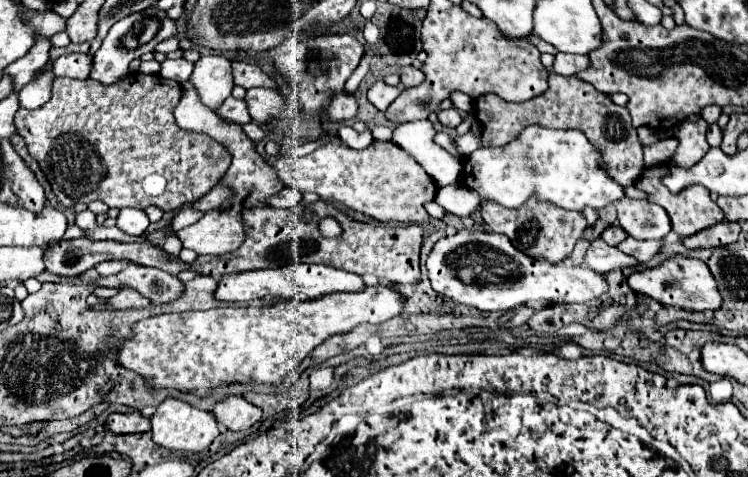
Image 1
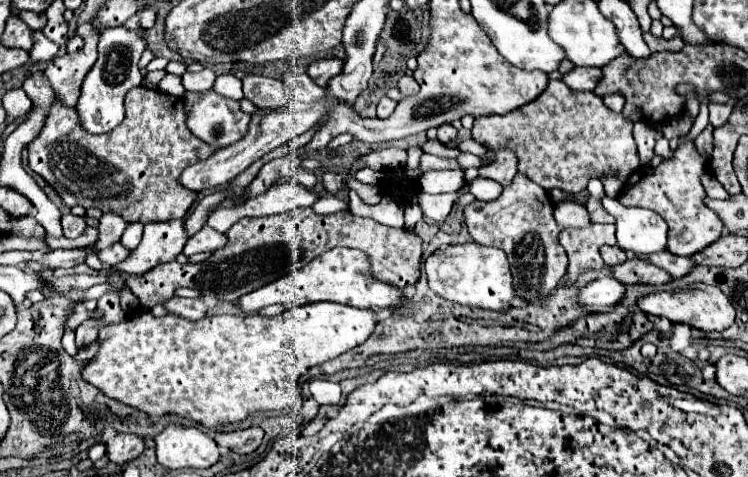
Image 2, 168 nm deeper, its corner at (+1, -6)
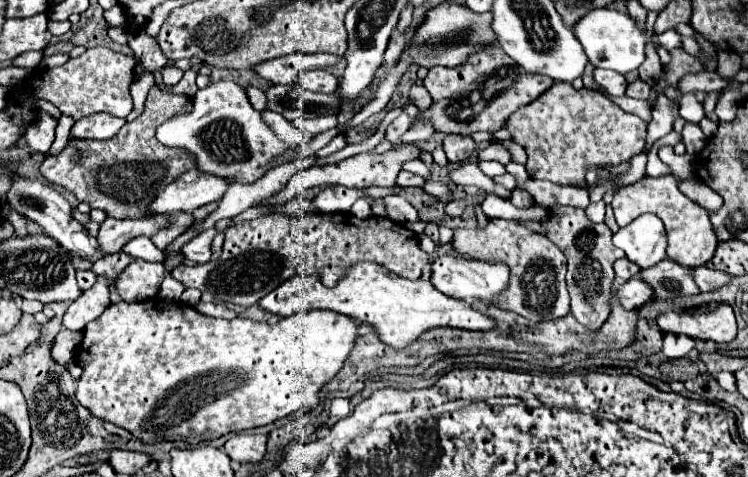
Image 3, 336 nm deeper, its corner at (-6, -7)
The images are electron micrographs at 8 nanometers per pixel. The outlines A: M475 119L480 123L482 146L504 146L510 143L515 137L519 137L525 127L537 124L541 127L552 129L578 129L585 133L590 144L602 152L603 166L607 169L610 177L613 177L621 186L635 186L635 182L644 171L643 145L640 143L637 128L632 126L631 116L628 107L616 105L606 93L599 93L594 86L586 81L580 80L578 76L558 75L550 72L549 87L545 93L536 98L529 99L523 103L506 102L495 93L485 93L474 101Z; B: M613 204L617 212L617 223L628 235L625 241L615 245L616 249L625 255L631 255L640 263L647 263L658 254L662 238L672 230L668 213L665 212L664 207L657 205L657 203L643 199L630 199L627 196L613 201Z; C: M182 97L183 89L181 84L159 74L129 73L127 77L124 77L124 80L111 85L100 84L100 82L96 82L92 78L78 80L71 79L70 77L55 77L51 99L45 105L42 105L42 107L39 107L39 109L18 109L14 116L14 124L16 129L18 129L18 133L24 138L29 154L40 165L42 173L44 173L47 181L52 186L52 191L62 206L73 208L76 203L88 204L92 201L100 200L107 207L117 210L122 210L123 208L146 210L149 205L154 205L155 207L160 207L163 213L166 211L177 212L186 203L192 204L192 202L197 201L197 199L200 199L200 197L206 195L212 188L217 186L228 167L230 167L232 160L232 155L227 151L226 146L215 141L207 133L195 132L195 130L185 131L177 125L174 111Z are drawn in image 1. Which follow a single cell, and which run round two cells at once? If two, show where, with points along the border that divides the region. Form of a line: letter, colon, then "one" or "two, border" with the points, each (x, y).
A: one
B: two, border (628, 236), (636, 239), (660, 240)
C: one

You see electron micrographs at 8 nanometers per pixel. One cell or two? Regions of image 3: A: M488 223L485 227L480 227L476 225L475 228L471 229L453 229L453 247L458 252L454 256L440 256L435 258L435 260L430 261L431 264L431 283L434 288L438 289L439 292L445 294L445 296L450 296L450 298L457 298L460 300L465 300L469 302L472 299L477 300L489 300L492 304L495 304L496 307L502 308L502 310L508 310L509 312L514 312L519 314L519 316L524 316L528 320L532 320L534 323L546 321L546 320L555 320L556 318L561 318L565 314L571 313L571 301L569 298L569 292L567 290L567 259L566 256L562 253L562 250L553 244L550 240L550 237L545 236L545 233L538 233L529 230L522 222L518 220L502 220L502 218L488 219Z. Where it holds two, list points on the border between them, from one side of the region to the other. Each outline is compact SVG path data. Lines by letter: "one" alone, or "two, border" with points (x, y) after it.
A: two, border (458, 253), (490, 261), (502, 261), (509, 267), (508, 285), (491, 301)

